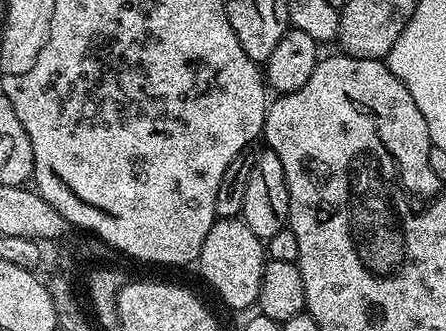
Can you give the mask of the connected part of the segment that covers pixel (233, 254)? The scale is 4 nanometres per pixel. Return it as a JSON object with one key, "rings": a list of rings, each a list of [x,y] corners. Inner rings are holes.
{"rings":[[[223,217],[215,220],[208,235],[204,235],[196,268],[202,272],[203,279],[218,292],[224,304],[234,309],[246,309],[257,302],[260,279],[267,260],[263,238],[251,231],[245,221],[236,217]]]}

